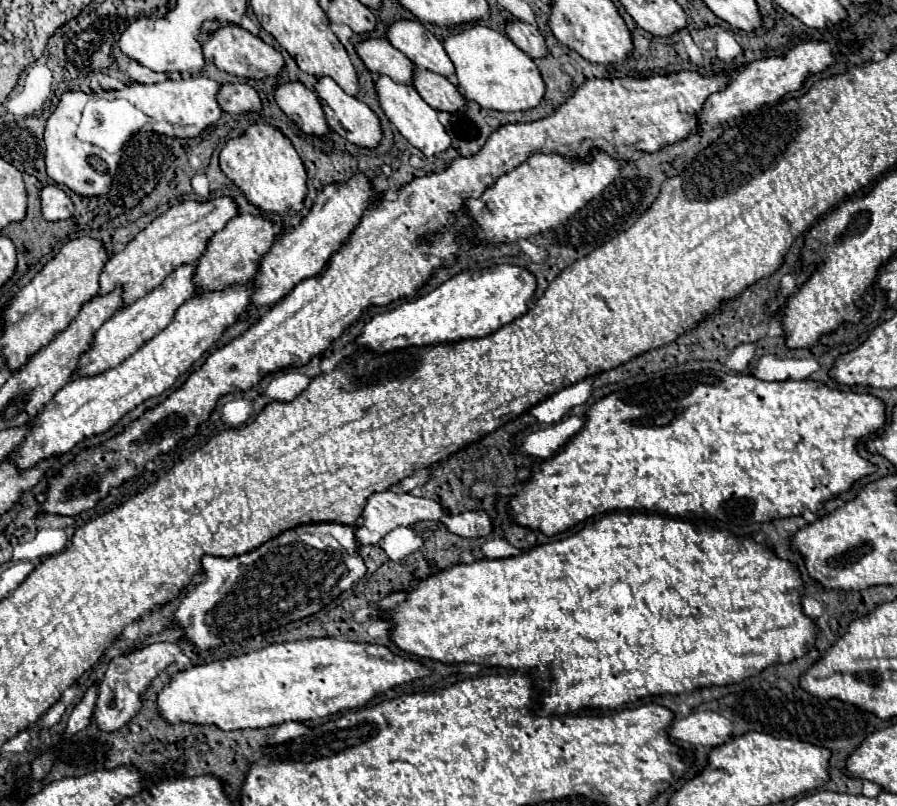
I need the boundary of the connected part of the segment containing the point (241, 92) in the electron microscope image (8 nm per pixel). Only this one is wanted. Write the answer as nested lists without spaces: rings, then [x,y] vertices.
[[[228,83],[218,91],[218,103],[226,113],[240,115],[262,109],[262,101],[258,93],[248,83]]]

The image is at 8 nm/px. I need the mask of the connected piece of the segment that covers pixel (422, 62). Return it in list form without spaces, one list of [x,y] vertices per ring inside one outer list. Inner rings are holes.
[[[396,21],[388,29],[388,41],[420,69],[428,69],[442,77],[454,73],[444,45],[418,21]]]

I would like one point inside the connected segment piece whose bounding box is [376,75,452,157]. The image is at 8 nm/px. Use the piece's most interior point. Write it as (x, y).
(410, 114)

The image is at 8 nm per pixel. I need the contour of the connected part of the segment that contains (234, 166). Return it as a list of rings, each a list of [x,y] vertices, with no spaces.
[[[254,123],[254,125],[248,127],[248,131],[242,137],[230,139],[220,153],[220,169],[244,193],[248,203],[262,209],[266,215],[268,213],[282,215],[282,217],[296,215],[304,207],[304,199],[306,199],[306,171],[304,171],[304,165],[302,165],[296,149],[292,147],[292,143],[272,125]]]

